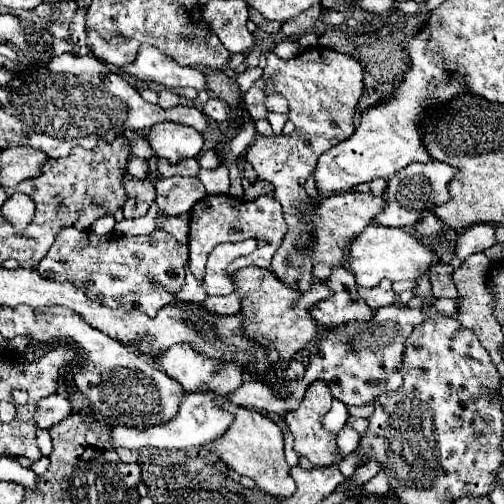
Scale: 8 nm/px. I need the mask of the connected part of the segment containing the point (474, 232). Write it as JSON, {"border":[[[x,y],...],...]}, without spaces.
{"border":[[[477,224],[467,228],[459,240],[457,240],[457,256],[461,260],[469,258],[475,252],[485,252],[487,248],[495,246],[497,238],[495,238],[495,226],[491,224]]]}

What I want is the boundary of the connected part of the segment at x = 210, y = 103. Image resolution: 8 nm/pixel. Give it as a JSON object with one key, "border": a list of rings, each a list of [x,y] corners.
{"border":[[[209,98],[205,104],[203,104],[203,112],[215,120],[215,122],[225,122],[227,120],[227,106],[225,102],[221,102],[219,98]]]}

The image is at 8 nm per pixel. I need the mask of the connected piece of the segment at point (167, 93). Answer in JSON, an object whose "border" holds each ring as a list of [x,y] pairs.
{"border":[[[163,90],[163,92],[159,92],[159,106],[161,106],[161,108],[171,108],[171,106],[181,104],[181,102],[183,102],[183,98],[177,96],[177,94],[171,92],[171,90]]]}

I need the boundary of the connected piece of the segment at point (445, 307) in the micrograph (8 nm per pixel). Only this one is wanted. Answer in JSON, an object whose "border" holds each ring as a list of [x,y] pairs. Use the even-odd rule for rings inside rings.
{"border":[[[437,298],[433,304],[431,304],[433,312],[435,314],[441,314],[441,316],[449,316],[453,318],[457,314],[457,300],[451,300],[451,298]]]}

